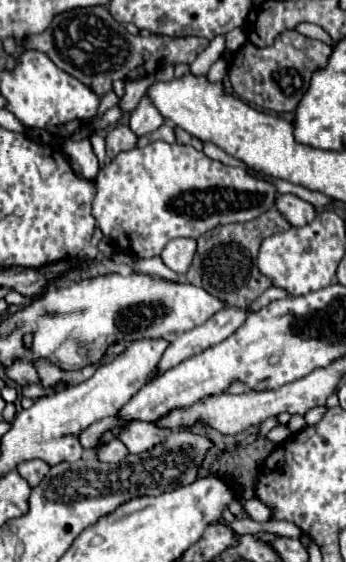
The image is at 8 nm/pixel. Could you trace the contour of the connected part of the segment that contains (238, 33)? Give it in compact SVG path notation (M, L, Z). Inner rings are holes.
M234 28L226 34L226 50L238 50L246 42L246 34L242 28Z

